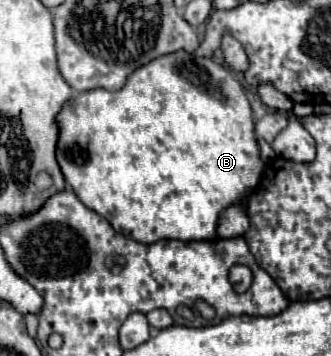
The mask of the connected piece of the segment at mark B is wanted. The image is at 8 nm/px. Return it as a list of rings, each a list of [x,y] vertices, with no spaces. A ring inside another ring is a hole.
[[[184,51],[162,55],[154,61],[150,61],[148,65],[142,65],[128,77],[128,83],[118,91],[92,89],[92,91],[84,91],[84,93],[76,95],[60,111],[58,123],[60,123],[60,139],[58,139],[56,157],[58,157],[58,163],[64,173],[66,183],[74,189],[74,193],[86,207],[100,213],[102,217],[110,215],[110,225],[118,233],[122,233],[134,241],[140,241],[140,243],[156,243],[162,239],[180,239],[180,241],[216,239],[220,213],[226,211],[228,207],[240,203],[242,199],[248,199],[252,195],[252,191],[258,187],[262,171],[264,171],[264,161],[260,159],[260,147],[258,147],[258,141],[254,135],[254,113],[252,113],[252,107],[244,95],[242,85],[234,79],[234,75],[224,65],[218,65],[214,59],[188,55],[188,61],[186,61]]]

